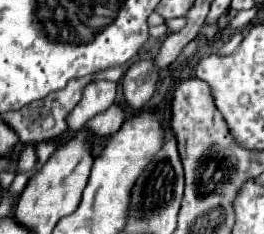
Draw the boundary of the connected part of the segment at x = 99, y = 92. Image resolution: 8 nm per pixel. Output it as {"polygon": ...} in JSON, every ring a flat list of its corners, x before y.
{"polygon":[[101,80,101,82,87,84,79,104,67,114,69,130,79,132,95,114,109,108,115,102,115,96,117,96,117,84,115,82]]}

